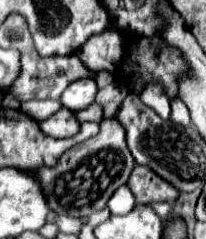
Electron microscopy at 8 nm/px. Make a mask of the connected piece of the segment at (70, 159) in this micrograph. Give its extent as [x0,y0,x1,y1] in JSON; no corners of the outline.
[33,117,135,217]

